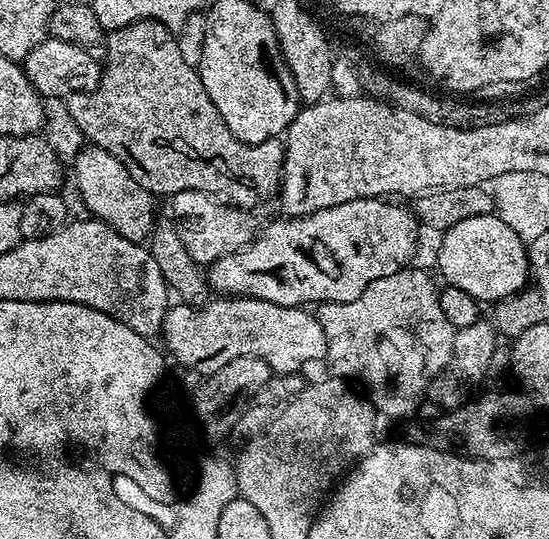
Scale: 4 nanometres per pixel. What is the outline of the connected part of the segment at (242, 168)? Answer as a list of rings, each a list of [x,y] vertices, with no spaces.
[[[138,20],[135,24],[113,29],[105,37],[105,48],[106,60],[104,56],[102,77],[98,85],[91,92],[77,92],[65,97],[64,101],[68,114],[72,116],[72,121],[76,122],[76,126],[82,132],[83,141],[89,142],[100,150],[108,150],[108,154],[115,156],[126,167],[128,174],[132,174],[132,178],[136,178],[136,182],[145,192],[158,198],[161,196],[169,198],[175,196],[180,190],[200,190],[217,198],[221,203],[230,205],[231,208],[254,210],[257,204],[264,203],[273,192],[275,195],[279,191],[282,183],[283,141],[275,138],[259,144],[245,144],[236,139],[232,130],[228,130],[228,126],[224,126],[224,118],[220,118],[220,110],[216,110],[216,106],[212,106],[212,98],[208,98],[208,90],[204,90],[204,82],[200,78],[197,67],[191,61],[186,60],[184,54],[180,54],[177,35],[171,29],[165,28],[163,24],[155,20]]]

